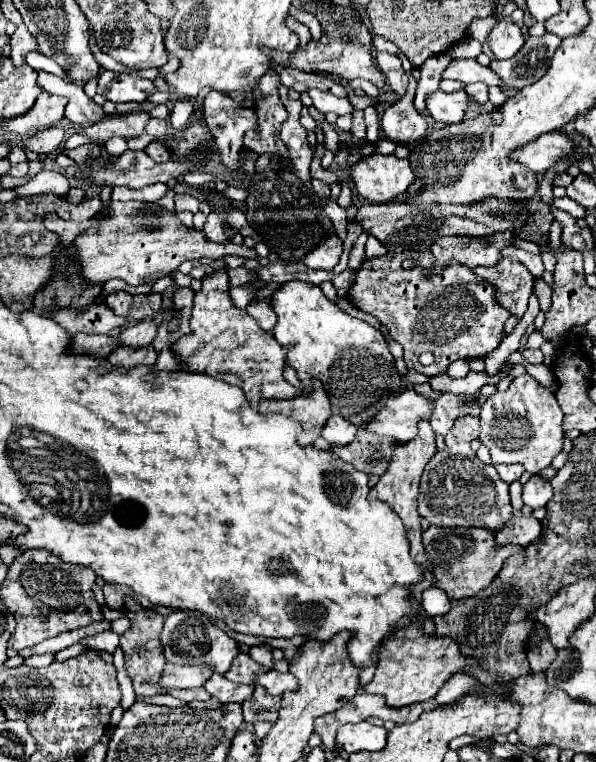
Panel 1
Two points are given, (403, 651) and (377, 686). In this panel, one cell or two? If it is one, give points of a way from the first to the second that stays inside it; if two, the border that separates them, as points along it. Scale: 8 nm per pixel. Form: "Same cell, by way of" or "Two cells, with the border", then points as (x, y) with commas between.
Same cell, by way of (405, 674)

